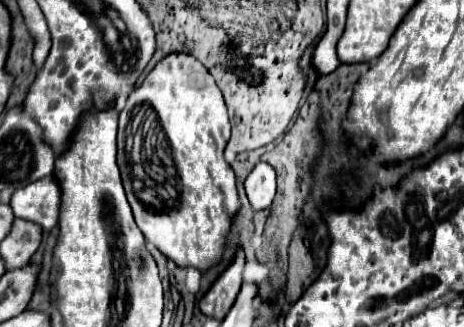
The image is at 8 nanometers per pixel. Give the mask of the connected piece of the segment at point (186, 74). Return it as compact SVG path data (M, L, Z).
M187 53L165 55L147 73L143 83L131 91L119 115L117 163L135 221L145 239L155 243L155 247L179 267L191 265L205 271L215 265L223 253L231 217L239 209L235 173L223 159L223 149L229 137L231 125L223 95L205 65Z

